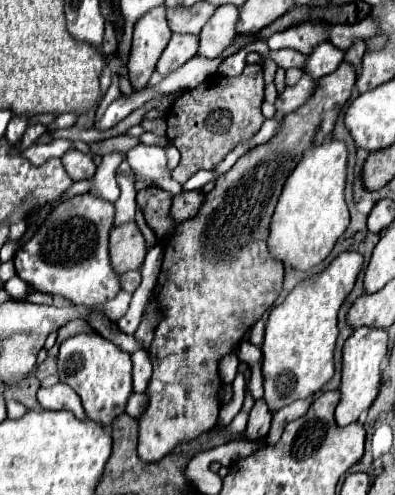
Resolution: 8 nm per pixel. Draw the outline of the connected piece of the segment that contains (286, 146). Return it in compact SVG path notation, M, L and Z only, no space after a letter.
M341 63L339 71L321 77L315 83L313 95L295 111L287 113L277 129L275 137L267 143L257 145L245 153L225 175L215 181L215 189L205 195L203 209L197 211L195 219L187 219L175 227L171 239L163 241L163 265L153 289L149 303L159 303L163 307L163 319L155 329L155 339L149 349L153 363L153 377L147 387L149 405L139 417L139 457L141 459L161 459L181 441L197 439L215 427L219 415L219 389L223 381L219 377L219 359L233 353L245 333L263 317L263 313L275 303L281 293L283 265L271 257L267 251L269 223L281 195L287 175L297 167L303 151L311 145L329 139L339 111L351 97L355 85L355 67Z

